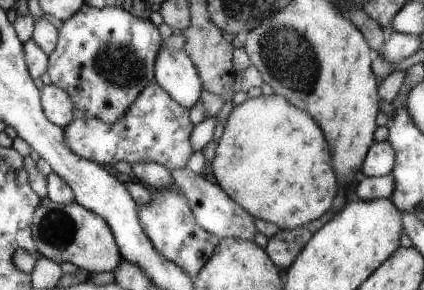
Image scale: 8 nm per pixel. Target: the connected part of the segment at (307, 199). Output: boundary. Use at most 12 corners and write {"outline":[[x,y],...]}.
{"outline":[[236,105],[214,178],[252,217],[296,229],[339,179],[307,110]]}

